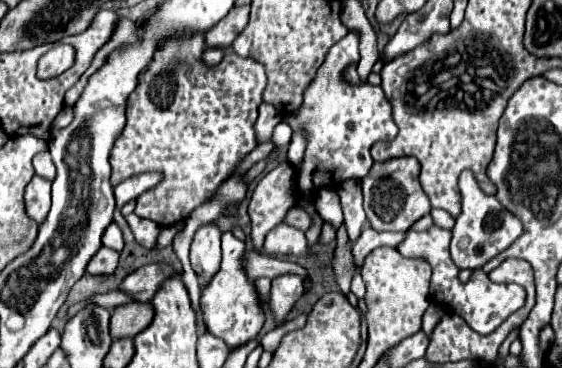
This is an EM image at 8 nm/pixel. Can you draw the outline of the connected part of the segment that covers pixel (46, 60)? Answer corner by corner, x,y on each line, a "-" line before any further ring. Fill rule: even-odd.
58,45
50,49
46,55
40,57
38,61
38,77
40,79
50,79
60,73
64,73
74,63
74,49
68,45

